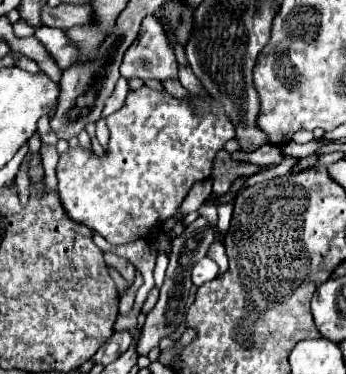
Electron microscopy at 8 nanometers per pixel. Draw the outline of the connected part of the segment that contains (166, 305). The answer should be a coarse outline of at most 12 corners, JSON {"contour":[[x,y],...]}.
{"contour":[[205,217],[171,243],[157,305],[147,313],[139,355],[181,325],[191,269],[215,241]]}

